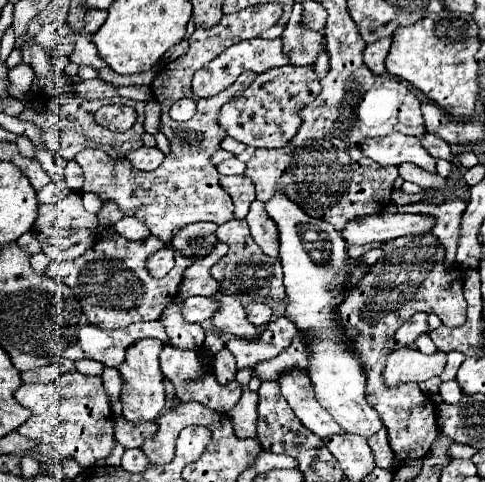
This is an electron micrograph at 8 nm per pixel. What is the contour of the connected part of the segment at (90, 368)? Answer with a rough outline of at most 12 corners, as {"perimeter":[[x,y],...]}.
{"perimeter":[[76,360],[82,374],[102,374],[104,364],[96,360]]}

